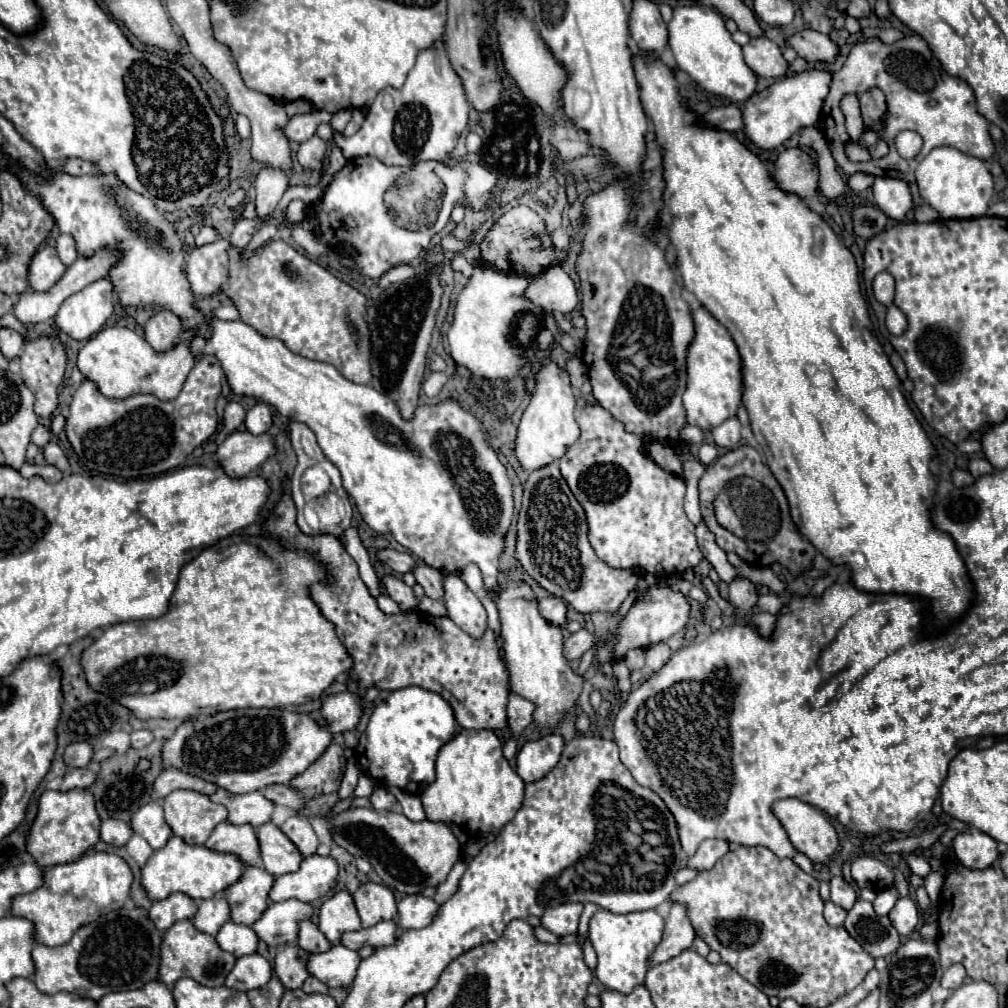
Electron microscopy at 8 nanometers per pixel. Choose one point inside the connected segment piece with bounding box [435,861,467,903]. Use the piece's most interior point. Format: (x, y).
(444, 891)

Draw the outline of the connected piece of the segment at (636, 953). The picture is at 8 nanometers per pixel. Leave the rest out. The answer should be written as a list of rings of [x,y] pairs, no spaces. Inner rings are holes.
[[[599,909],[591,919],[589,939],[599,957],[595,975],[601,981],[601,985],[605,989],[619,993],[631,993],[637,985],[641,985],[645,981],[645,973],[651,963],[651,953],[661,943],[661,935],[663,935],[663,919],[653,909],[627,915],[617,915]]]

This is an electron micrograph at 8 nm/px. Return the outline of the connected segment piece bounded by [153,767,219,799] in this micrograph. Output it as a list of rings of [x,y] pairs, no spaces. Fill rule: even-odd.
[[[169,767],[169,769],[163,769],[161,775],[155,779],[153,799],[163,799],[175,789],[193,789],[193,791],[199,791],[205,795],[213,795],[219,787],[215,783],[201,779],[201,777],[195,777],[195,775],[183,773],[181,769]]]

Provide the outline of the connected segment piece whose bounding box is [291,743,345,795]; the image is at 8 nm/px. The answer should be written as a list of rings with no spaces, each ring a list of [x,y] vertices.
[[[333,743],[307,773],[301,773],[291,781],[291,787],[305,791],[309,795],[325,795],[325,793],[335,793],[341,785],[343,779],[343,769],[345,769],[345,757],[343,757],[343,745]]]

